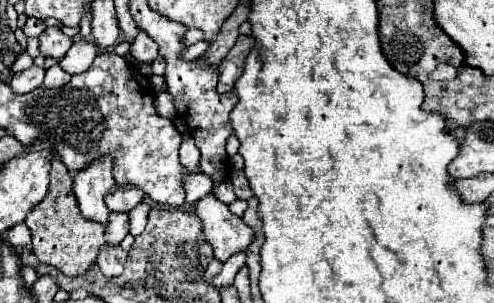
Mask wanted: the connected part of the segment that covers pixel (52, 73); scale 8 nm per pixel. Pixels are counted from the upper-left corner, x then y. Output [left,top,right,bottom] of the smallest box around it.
[43,65,69,89]

